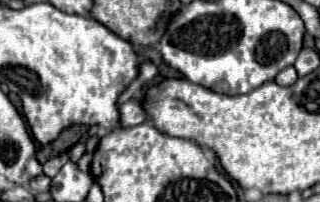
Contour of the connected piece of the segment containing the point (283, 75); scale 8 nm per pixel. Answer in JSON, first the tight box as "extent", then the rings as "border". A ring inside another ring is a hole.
{"extent":[275,66,297,86],"border":[[[293,66],[281,70],[281,72],[275,76],[275,82],[281,84],[281,86],[291,86],[295,80],[297,80],[297,70],[295,70]]]}

